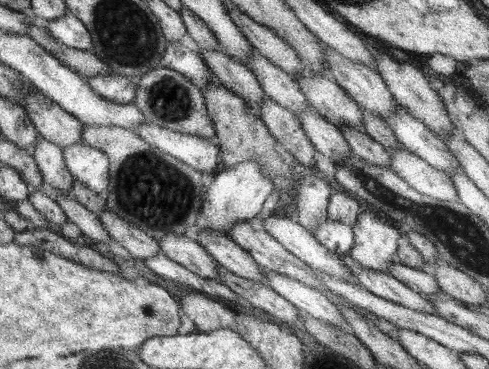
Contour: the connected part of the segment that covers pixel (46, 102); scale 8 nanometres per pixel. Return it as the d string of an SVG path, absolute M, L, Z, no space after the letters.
M38 88L26 90L19 103L30 115L32 123L42 138L58 144L62 149L82 142L84 124Z

